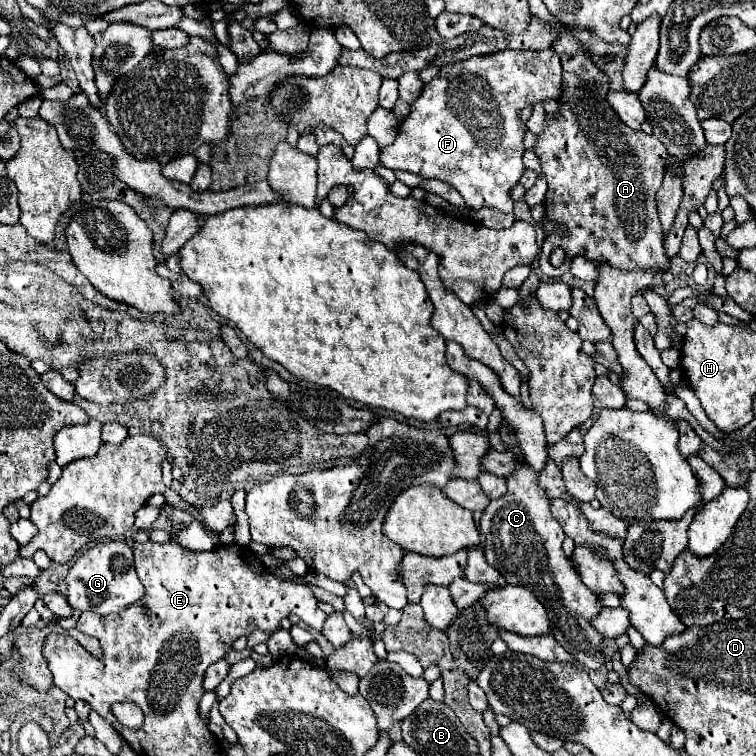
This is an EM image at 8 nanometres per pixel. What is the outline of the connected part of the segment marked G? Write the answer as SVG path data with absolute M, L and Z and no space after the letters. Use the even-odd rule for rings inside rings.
M109 540L89 548L69 570L69 604L79 610L91 610L97 614L111 614L127 608L129 604L141 600L143 584L139 582L133 568L133 550L125 540Z

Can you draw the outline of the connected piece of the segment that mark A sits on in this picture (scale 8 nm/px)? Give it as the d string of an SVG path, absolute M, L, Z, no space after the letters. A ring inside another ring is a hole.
M561 32L561 36L553 44L553 50L561 56L563 66L563 96L559 100L561 116L545 120L545 130L543 134L537 136L537 146L533 150L541 160L543 174L549 186L545 196L545 212L563 230L545 238L539 256L541 272L551 278L559 278L561 274L569 272L575 256L585 256L619 270L667 272L671 262L665 256L663 230L655 214L655 194L665 174L663 172L663 160L667 158L665 146L653 134L645 134L641 130L637 132L627 130L627 126L623 126L619 118L615 118L615 112L611 110L611 106L607 106L605 100L609 92L607 78L603 78L603 74L599 74L599 70L591 66L587 52L583 52L583 48L577 44L575 38ZM557 246L565 250L565 264L559 268L549 264L549 254Z

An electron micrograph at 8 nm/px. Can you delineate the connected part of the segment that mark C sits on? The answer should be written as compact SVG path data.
M501 420L499 424L499 434L507 450L515 454L515 460L519 464L505 478L509 490L505 498L493 500L481 518L481 532L485 536L485 560L503 576L507 584L527 586L539 598L539 602L547 610L553 638L567 652L571 652L575 662L589 670L601 670L601 666L605 664L605 652L601 650L603 634L599 634L591 622L599 614L603 604L595 592L579 582L575 570L571 570L571 562L561 548L565 532L551 514L551 500L547 498L547 492L537 484L537 472L527 464L519 442L513 436L513 430L505 420Z

